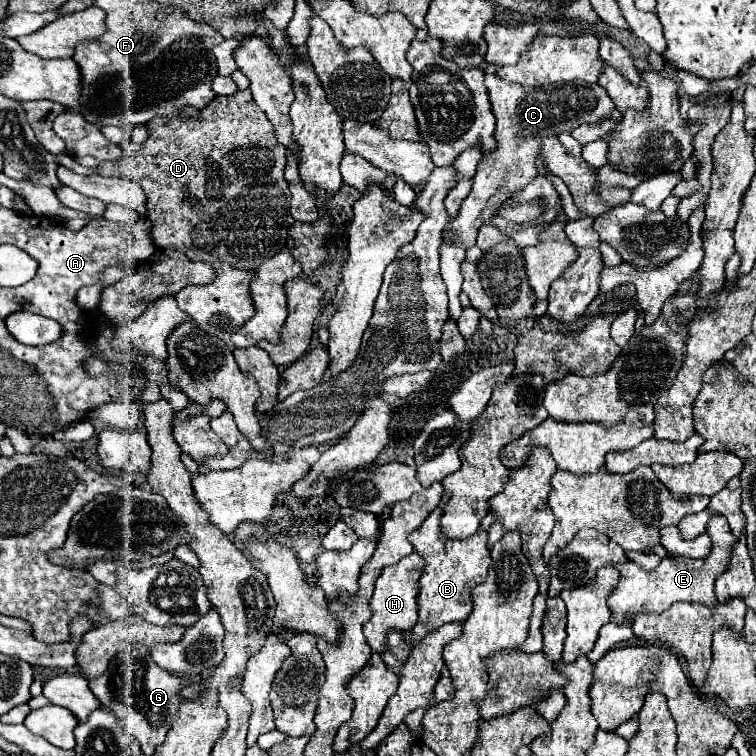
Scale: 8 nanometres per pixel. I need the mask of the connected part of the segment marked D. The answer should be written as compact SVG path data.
M238 89L234 95L220 95L214 97L196 119L166 119L166 117L154 117L148 123L148 139L144 143L132 143L126 141L122 145L122 157L114 163L102 163L98 165L98 173L102 177L126 177L134 183L138 183L144 193L146 193L146 217L152 221L150 227L150 237L154 241L154 245L158 249L176 249L182 251L188 259L192 261L204 261L204 263L212 263L212 261L224 261L230 263L232 267L238 269L246 269L246 271L254 271L254 267L258 267L264 259L274 257L278 251L284 249L286 245L286 231L288 227L294 223L294 217L290 215L290 191L288 191L288 183L284 179L284 165L286 165L286 147L282 143L278 143L276 135L274 135L274 127L272 123L266 119L264 111L254 103L250 89Z

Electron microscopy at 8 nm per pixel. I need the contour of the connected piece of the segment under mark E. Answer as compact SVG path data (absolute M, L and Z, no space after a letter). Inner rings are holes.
M722 515L712 517L712 521L706 527L708 535L712 537L712 553L706 559L688 559L688 557L666 557L654 571L644 571L636 563L626 561L616 565L620 571L620 581L614 587L614 591L608 597L608 607L612 611L614 623L626 623L626 617L636 617L638 613L662 613L676 601L688 601L688 603L700 603L704 607L714 609L718 601L714 599L715 581L718 575L722 575L730 567L730 553L732 545L738 541L726 519Z

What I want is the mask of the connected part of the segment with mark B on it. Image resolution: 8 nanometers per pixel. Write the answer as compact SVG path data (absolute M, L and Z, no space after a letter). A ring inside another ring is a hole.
M442 507L434 509L426 521L408 535L408 541L414 545L414 551L426 561L420 575L420 593L418 593L418 623L412 629L412 643L418 645L422 639L446 623L464 623L472 613L472 589L486 579L490 565L490 551L486 547L486 531L474 533L470 539L446 539L440 531Z

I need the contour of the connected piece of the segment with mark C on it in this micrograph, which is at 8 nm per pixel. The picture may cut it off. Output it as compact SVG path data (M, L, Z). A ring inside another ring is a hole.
M488 63L484 67L484 81L490 95L492 111L496 117L496 141L498 147L486 163L478 165L478 171L472 179L472 191L462 201L458 217L452 223L452 229L458 235L464 235L464 245L470 247L476 243L476 231L482 223L490 221L494 207L510 195L510 191L520 191L528 183L536 179L534 161L540 151L540 139L546 135L554 135L566 129L576 129L580 125L598 125L602 121L622 121L622 113L614 105L614 101L606 95L606 89L598 83L586 81L560 81L542 87L524 87L518 83L510 83L496 75L498 65Z

